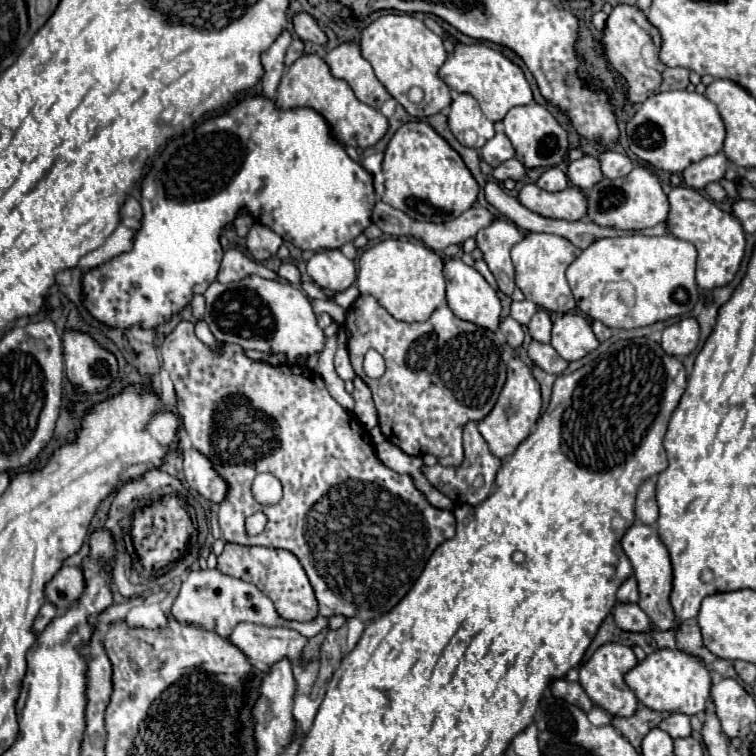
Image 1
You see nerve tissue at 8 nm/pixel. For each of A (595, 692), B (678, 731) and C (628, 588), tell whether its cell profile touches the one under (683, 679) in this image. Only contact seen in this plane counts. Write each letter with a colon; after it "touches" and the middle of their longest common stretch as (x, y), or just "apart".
A: touches (627, 683)
B: touches (680, 712)
C: apart

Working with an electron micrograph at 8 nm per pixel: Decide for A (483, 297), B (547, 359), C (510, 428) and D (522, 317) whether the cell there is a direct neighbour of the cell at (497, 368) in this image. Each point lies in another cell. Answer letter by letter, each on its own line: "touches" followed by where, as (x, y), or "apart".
A: touches (468, 320)
B: apart
C: touches (498, 396)
D: apart

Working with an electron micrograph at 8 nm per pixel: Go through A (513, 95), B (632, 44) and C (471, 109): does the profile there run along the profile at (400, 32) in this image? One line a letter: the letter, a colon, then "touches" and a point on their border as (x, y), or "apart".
A: touches (442, 78)
B: apart
C: touches (451, 103)

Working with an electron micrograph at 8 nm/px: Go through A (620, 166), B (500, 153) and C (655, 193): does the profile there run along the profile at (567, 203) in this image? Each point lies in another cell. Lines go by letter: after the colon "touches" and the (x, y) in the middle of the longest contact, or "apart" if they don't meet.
A: apart
B: apart
C: touches (587, 205)

